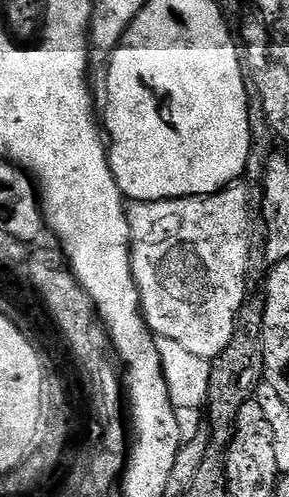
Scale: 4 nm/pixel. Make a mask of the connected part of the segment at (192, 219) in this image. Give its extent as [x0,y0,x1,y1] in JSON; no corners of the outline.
[126,183,250,359]

